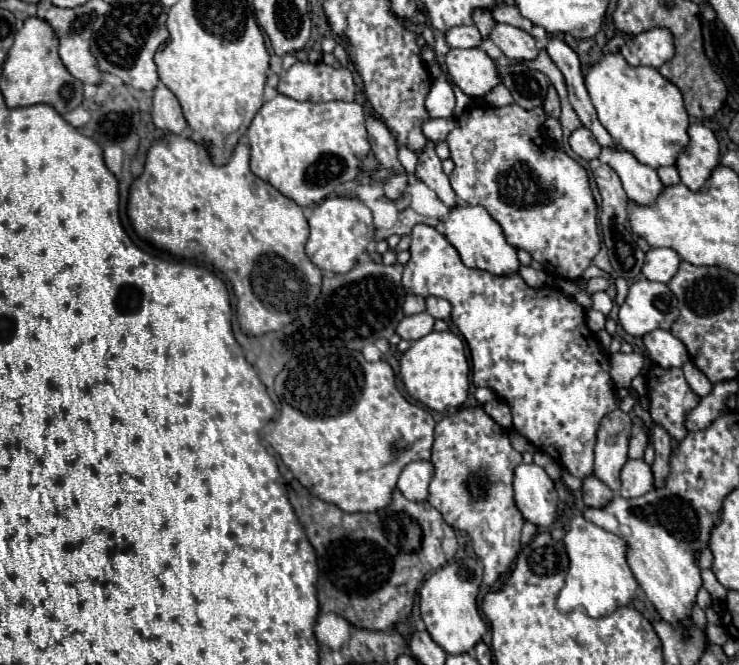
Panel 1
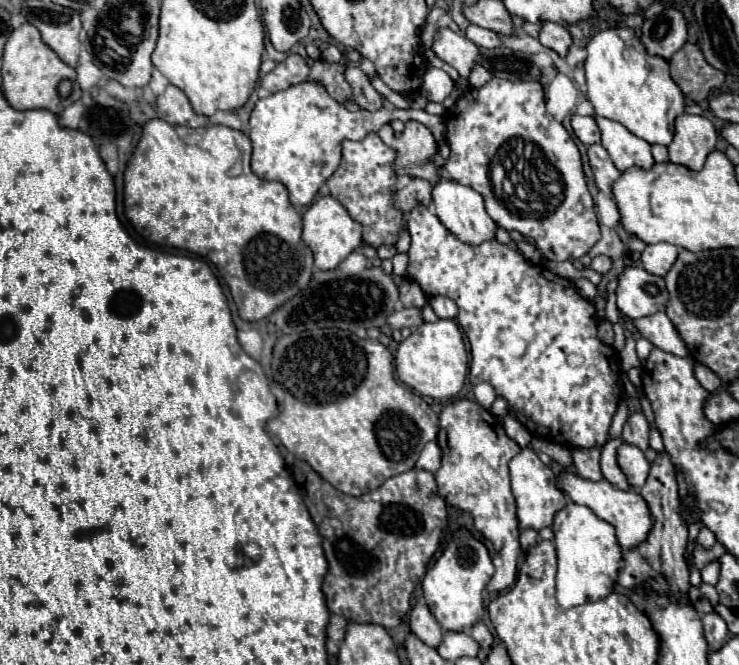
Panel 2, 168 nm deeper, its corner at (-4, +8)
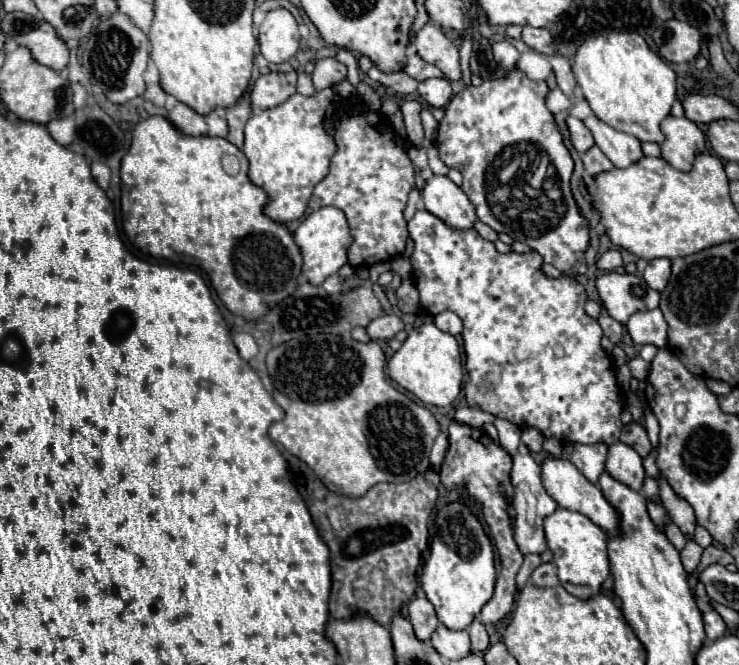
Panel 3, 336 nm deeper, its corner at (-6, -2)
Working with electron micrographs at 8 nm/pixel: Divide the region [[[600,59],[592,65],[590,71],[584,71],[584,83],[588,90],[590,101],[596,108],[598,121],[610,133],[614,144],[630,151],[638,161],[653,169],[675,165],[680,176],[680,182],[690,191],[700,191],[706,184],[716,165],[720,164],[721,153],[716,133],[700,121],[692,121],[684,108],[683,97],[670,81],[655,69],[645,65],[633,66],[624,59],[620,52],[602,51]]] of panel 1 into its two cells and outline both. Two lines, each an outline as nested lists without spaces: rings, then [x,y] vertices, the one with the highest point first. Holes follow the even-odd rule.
[[[602,51],[600,59],[592,65],[590,71],[584,71],[584,83],[588,90],[590,101],[596,108],[598,121],[610,133],[614,144],[630,151],[638,161],[653,169],[675,165],[676,156],[688,145],[687,133],[691,119],[684,108],[683,97],[670,81],[655,69],[645,65],[633,66],[624,59],[620,52]]]
[[[692,121],[687,133],[688,145],[676,156],[676,169],[680,182],[690,191],[700,191],[706,184],[716,165],[720,164],[721,153],[716,133],[700,121]]]

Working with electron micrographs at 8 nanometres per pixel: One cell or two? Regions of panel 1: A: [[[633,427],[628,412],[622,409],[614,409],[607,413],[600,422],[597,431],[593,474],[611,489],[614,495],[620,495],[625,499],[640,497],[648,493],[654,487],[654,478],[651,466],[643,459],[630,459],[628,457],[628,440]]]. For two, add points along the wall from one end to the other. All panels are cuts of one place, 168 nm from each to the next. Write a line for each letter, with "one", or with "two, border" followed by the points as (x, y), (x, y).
A: two, border (628, 457), (621, 467), (619, 494)

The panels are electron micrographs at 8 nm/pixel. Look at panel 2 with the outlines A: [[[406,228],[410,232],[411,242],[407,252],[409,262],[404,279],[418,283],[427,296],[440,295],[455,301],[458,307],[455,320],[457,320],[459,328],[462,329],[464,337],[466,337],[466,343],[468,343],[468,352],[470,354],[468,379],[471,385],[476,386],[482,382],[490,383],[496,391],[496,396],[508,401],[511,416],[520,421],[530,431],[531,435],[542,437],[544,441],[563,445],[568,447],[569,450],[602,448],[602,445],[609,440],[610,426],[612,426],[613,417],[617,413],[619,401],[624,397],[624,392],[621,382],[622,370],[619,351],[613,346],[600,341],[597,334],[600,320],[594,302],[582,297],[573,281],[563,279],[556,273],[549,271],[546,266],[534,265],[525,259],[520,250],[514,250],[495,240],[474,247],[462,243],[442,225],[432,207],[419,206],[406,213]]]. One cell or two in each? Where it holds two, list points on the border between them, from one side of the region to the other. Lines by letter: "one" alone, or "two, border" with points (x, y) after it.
A: one

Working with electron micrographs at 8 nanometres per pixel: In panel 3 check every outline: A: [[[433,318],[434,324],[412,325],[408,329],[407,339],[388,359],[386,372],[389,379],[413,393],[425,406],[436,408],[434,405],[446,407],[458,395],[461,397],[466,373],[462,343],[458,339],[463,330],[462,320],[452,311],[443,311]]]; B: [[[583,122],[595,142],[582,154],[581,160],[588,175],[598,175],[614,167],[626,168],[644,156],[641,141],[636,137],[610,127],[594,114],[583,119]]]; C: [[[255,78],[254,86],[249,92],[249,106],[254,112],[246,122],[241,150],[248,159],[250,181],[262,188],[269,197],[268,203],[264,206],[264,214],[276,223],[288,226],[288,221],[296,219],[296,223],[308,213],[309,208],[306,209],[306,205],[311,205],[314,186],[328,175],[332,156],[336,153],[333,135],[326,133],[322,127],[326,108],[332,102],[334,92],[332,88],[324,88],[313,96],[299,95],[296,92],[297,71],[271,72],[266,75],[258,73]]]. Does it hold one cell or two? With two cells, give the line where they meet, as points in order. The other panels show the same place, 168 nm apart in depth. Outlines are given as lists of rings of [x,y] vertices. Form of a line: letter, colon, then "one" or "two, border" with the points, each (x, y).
A: two, border (434, 324), (441, 330), (458, 337)
B: two, border (595, 143), (604, 155), (614, 166)
C: two, border (296, 92), (270, 108), (254, 111)

